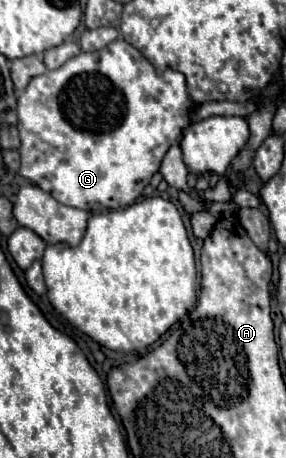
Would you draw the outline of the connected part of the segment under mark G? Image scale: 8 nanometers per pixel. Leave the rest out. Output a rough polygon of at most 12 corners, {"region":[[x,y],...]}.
{"region":[[117,38],[29,82],[19,174],[135,202],[195,104]]}

